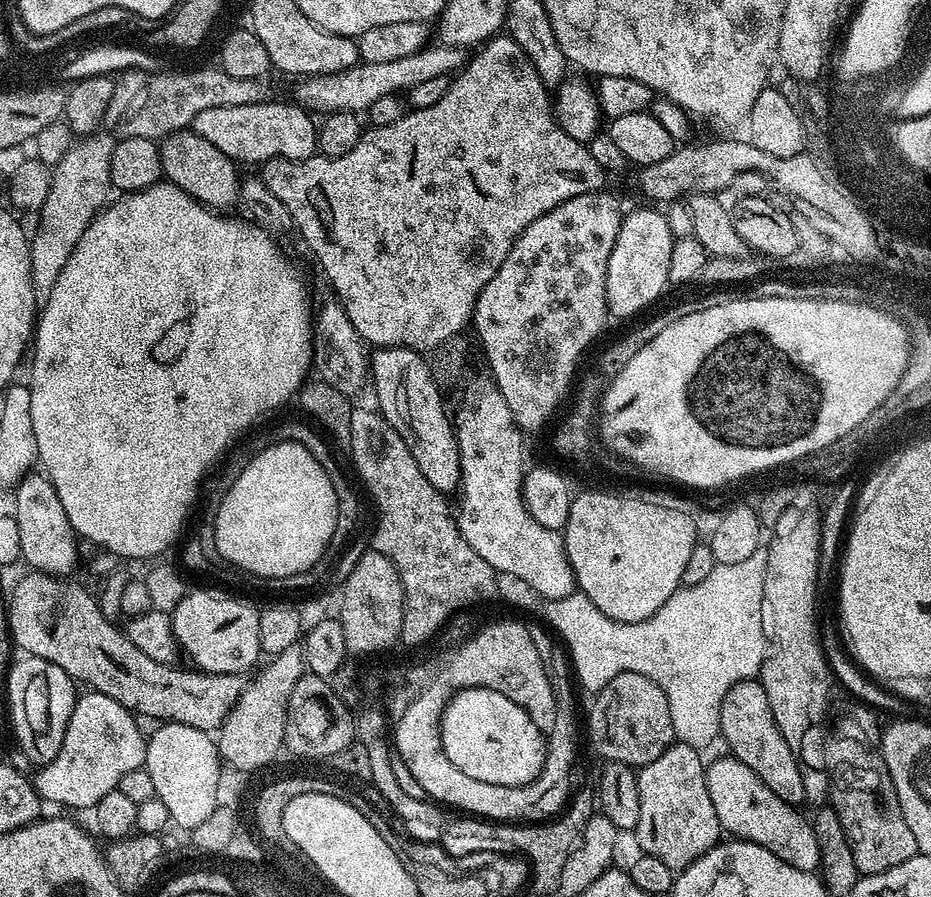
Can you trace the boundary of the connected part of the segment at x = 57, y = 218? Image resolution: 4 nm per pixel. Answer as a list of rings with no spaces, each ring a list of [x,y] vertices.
[[[98,130],[91,136],[77,139],[70,150],[62,154],[62,162],[51,169],[50,194],[46,194],[46,202],[40,207],[40,225],[36,233],[31,233],[28,245],[30,278],[37,305],[42,306],[48,301],[50,290],[54,290],[54,282],[58,282],[58,274],[62,274],[66,262],[70,262],[70,254],[74,254],[82,234],[113,195],[110,158],[114,158],[116,141],[117,137],[107,130]]]

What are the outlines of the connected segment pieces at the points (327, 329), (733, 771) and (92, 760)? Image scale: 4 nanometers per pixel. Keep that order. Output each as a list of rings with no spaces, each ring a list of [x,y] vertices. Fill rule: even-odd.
[[[329,298],[320,309],[315,309],[314,323],[312,326],[312,362],[319,379],[324,380],[334,390],[343,396],[355,397],[355,392],[360,392],[370,380],[370,356],[366,345],[360,339],[358,330],[354,330],[354,322],[346,314],[340,301]]]
[[[724,754],[721,760],[707,765],[704,777],[706,790],[710,790],[710,802],[714,802],[714,814],[718,814],[721,829],[729,837],[762,846],[782,858],[782,862],[803,872],[815,873],[819,869],[818,838],[811,819],[804,817],[799,807],[782,802],[750,766],[731,754]]]
[[[91,690],[85,691],[77,699],[74,710],[70,714],[70,722],[66,726],[66,738],[62,738],[62,750],[50,761],[43,765],[40,772],[34,776],[36,791],[40,793],[45,801],[53,800],[56,804],[65,804],[68,808],[88,808],[95,809],[105,794],[110,794],[110,790],[120,787],[122,778],[129,770],[138,770],[145,767],[144,753],[146,736],[140,733],[137,717],[123,708],[114,698],[110,698],[101,692]]]

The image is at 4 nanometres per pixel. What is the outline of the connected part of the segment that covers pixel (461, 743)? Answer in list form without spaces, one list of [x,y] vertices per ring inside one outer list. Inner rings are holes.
[[[466,688],[445,704],[439,725],[446,758],[450,758],[462,774],[478,782],[509,788],[529,784],[542,770],[546,736],[534,726],[526,710],[510,702],[506,694],[485,688]]]

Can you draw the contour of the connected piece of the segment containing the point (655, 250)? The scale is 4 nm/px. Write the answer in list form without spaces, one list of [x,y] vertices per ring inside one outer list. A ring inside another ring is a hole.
[[[640,208],[621,219],[604,279],[608,311],[613,317],[632,316],[650,307],[663,294],[664,288],[669,287],[668,271],[673,243],[674,235],[667,218],[652,208]]]

